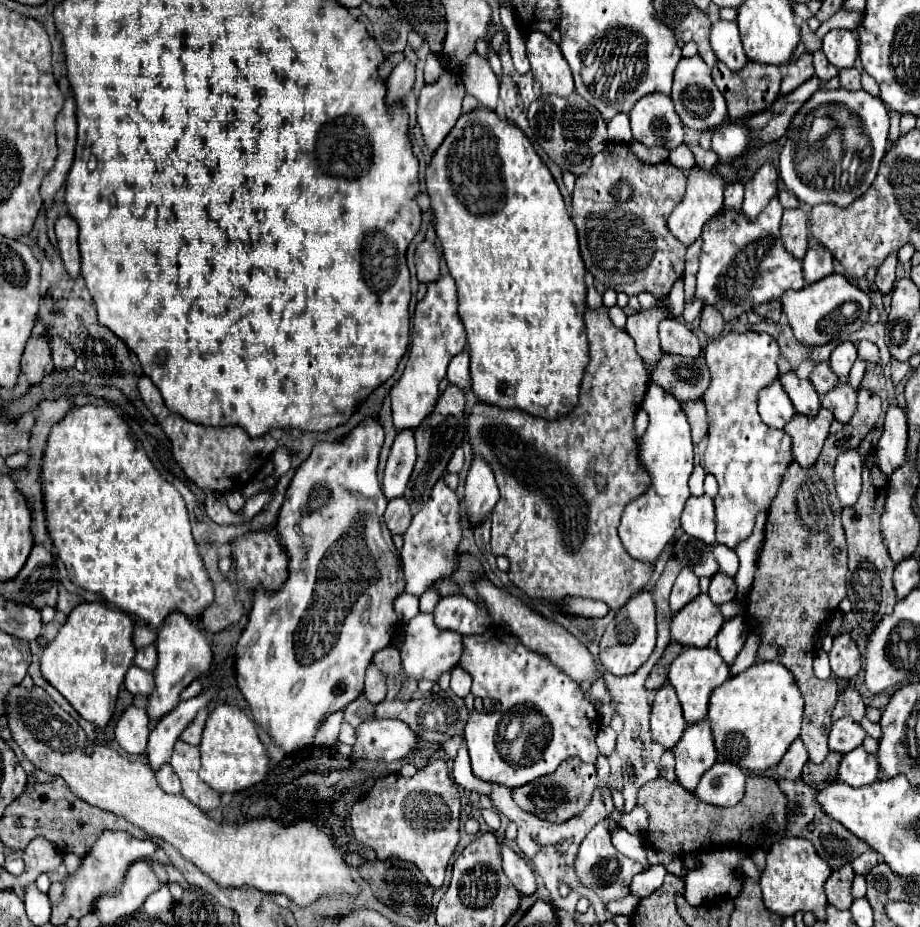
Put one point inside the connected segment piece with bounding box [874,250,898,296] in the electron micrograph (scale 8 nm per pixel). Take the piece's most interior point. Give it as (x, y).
(884, 280)

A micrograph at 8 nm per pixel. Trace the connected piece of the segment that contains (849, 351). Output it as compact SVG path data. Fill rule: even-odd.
M842 342L840 346L836 346L832 350L832 358L830 358L830 366L832 366L834 374L840 378L848 376L856 356L858 356L858 352L856 352L856 346L852 342Z

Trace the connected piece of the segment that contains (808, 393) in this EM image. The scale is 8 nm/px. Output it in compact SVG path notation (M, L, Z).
M788 372L788 374L780 376L780 382L782 382L786 394L790 396L798 414L804 414L804 416L818 414L820 396L818 396L818 392L810 380L800 380L796 376L796 372Z

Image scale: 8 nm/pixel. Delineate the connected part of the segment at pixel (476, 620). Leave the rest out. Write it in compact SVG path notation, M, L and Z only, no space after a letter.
M466 596L440 598L434 610L434 622L440 630L458 634L484 634L492 626L492 618L484 606L476 606Z

